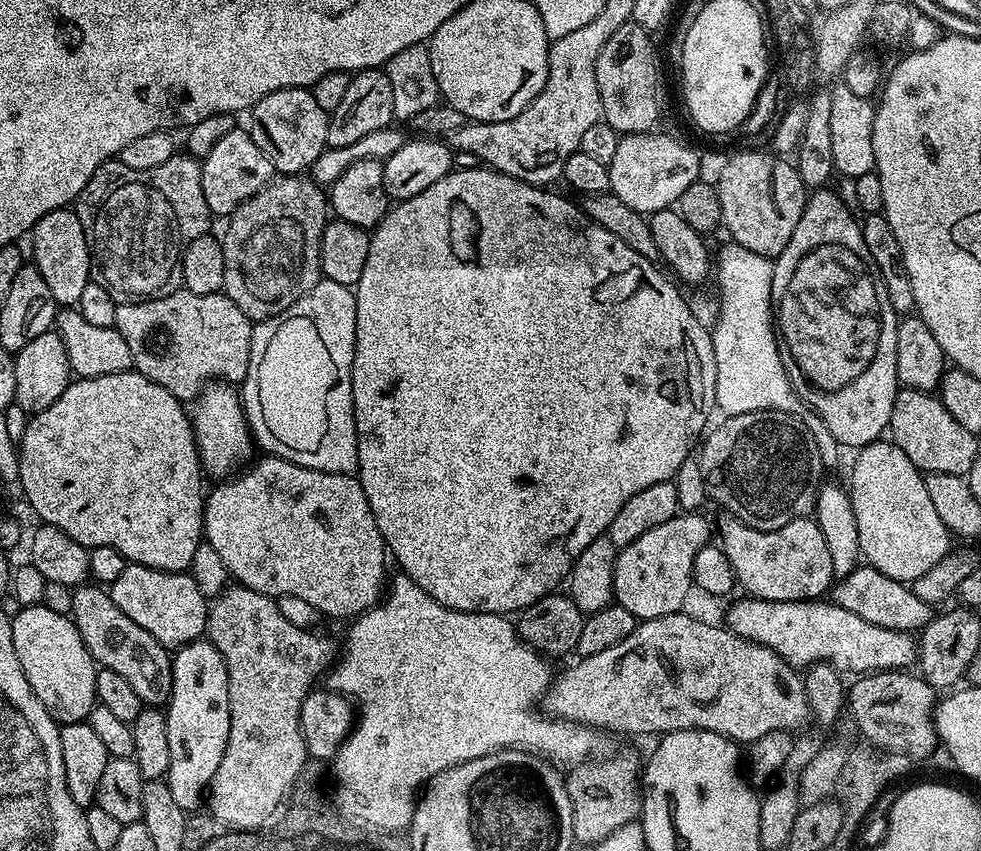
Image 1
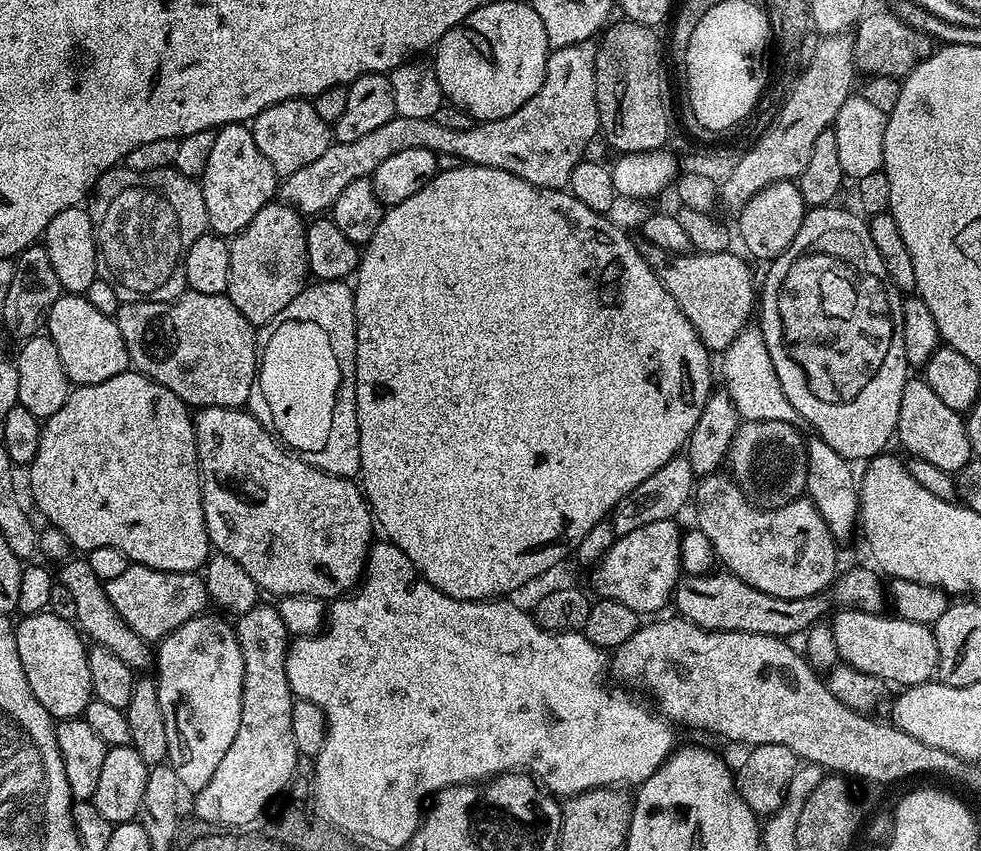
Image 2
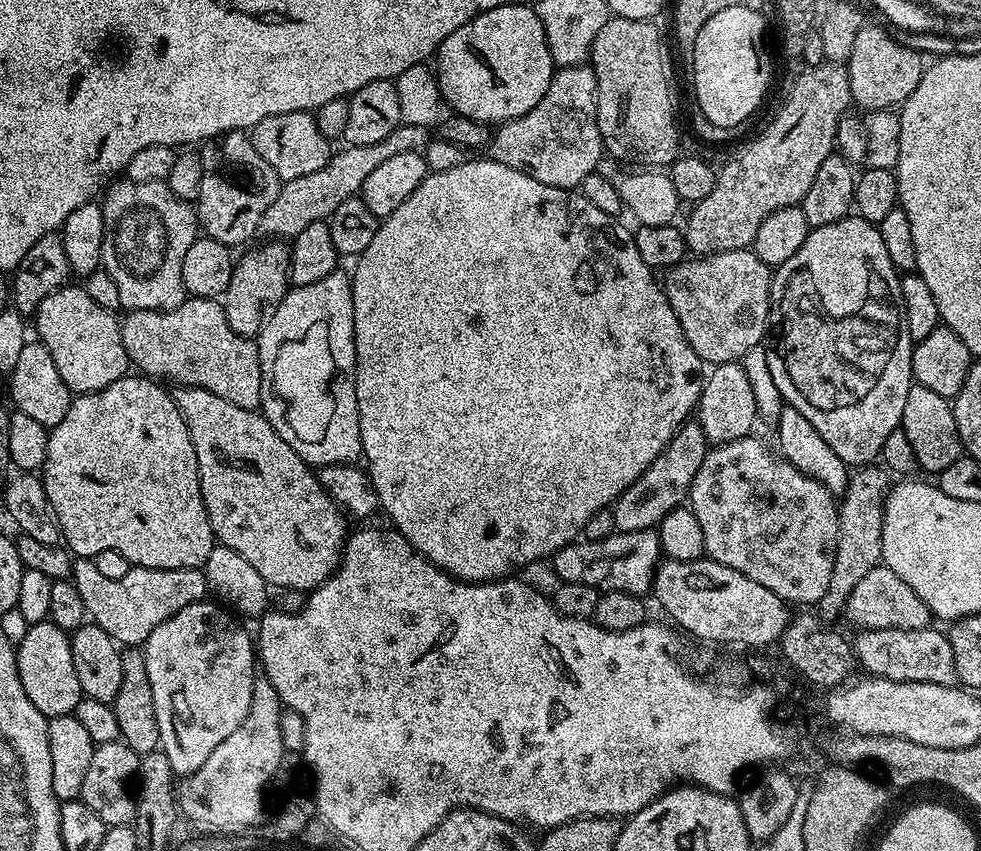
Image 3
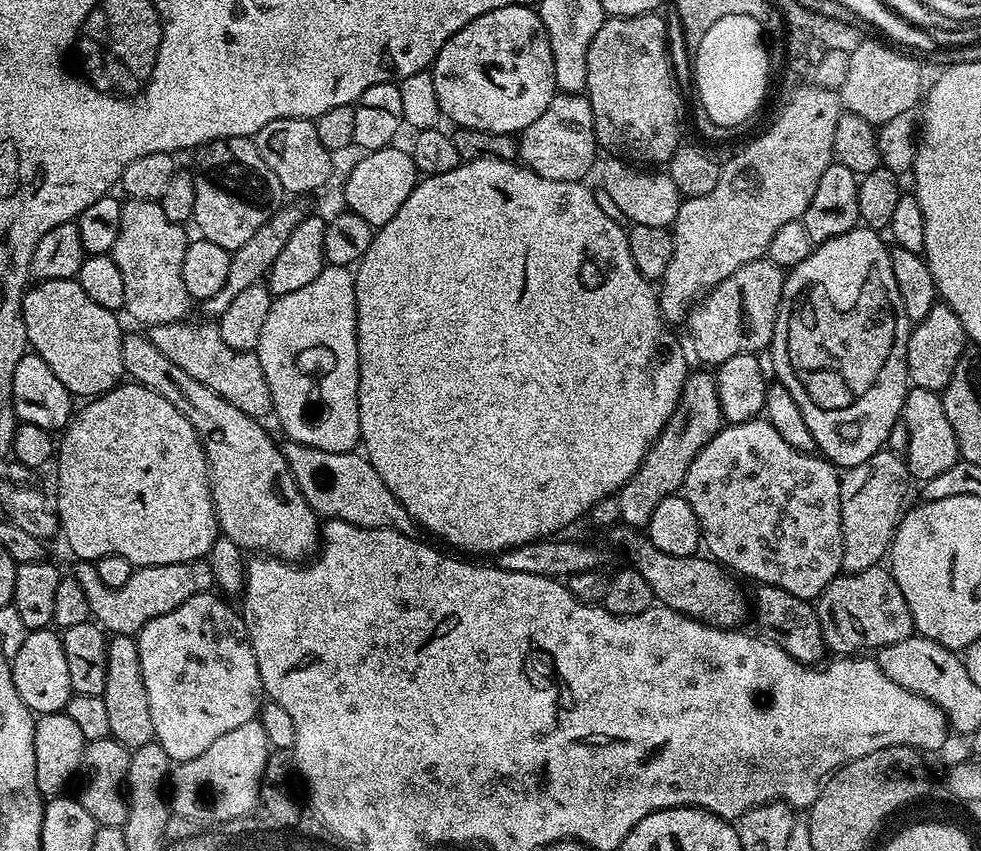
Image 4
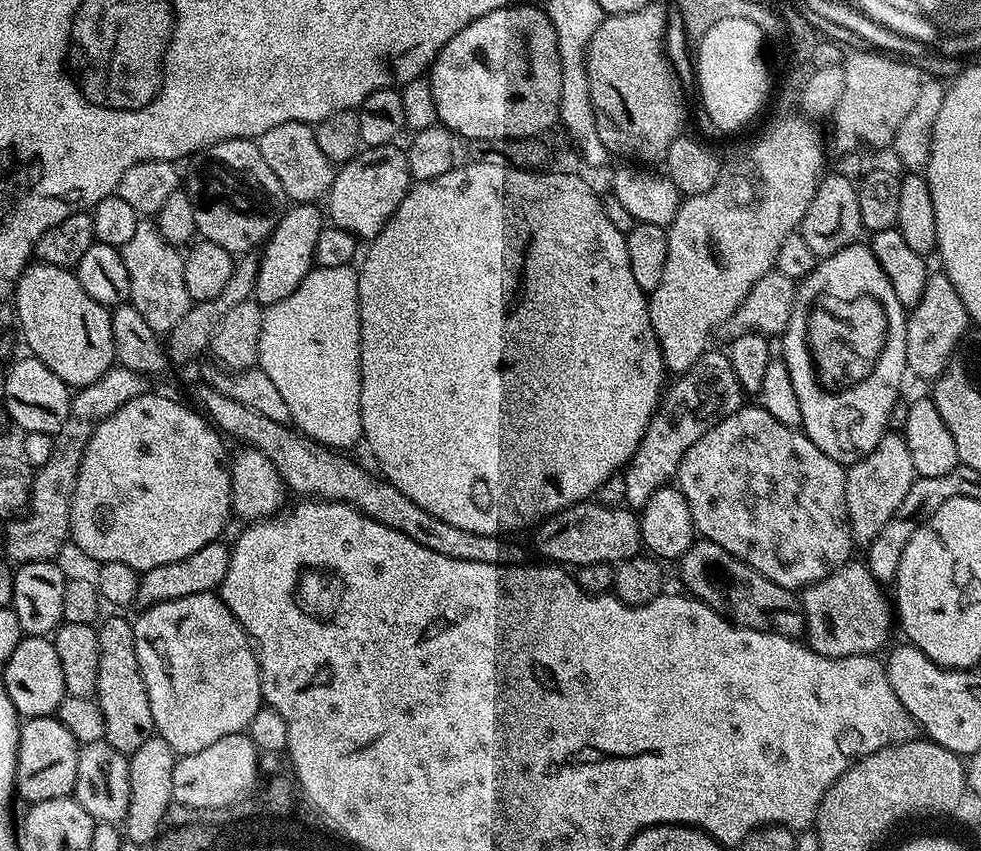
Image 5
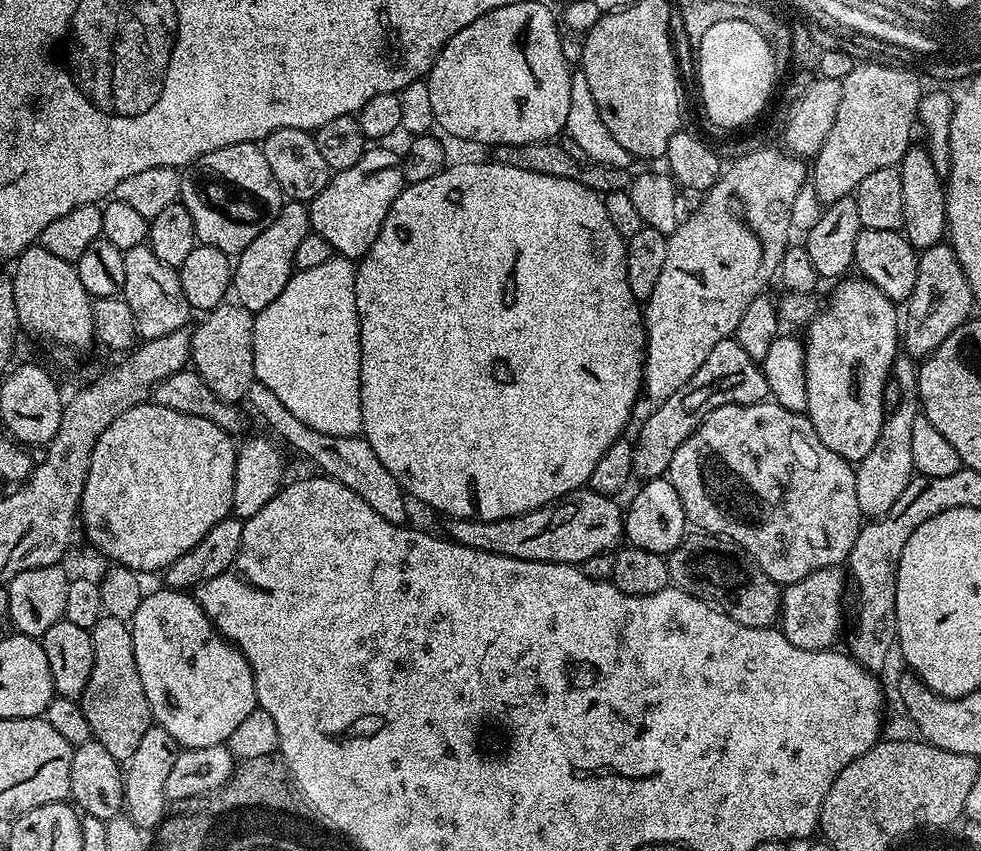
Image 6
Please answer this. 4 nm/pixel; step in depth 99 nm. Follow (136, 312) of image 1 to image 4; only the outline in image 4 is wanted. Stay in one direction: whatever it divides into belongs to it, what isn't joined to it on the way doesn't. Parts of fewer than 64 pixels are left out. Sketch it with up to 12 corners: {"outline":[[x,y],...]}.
{"outline":[[215,323],[151,325],[174,366],[242,414],[272,412],[255,351]]}

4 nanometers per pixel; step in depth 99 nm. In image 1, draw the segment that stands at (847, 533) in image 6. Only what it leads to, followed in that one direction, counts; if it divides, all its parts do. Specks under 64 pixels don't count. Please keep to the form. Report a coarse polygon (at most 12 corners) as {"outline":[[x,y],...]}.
{"outline":[[721,516],[719,546],[749,597],[833,587],[815,519],[760,530]]}

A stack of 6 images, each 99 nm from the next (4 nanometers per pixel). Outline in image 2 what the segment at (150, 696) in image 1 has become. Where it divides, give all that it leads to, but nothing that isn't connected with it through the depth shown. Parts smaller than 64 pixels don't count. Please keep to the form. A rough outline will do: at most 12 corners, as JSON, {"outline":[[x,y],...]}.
{"outline":[[68,558],[64,584],[75,623],[95,647],[133,670],[154,652],[114,610],[87,559]]}

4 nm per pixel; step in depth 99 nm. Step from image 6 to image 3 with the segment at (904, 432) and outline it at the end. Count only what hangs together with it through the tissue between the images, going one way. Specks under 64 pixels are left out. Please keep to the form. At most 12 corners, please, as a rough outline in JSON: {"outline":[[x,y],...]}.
{"outline":[[860,466],[838,500],[834,574],[818,605],[843,617],[854,586],[881,563],[889,473]]}

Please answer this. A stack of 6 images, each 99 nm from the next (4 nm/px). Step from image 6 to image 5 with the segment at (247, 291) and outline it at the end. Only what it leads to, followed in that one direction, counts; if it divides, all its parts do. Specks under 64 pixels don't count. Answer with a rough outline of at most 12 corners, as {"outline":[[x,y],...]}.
{"outline":[[293,203],[264,241],[257,304],[282,302],[314,267],[319,203]]}

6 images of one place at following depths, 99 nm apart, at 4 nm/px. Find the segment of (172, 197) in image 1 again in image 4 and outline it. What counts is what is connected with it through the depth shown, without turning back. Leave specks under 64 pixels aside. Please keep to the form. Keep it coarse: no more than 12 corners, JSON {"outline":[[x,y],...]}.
{"outline":[[128,198],[110,253],[123,311],[185,319],[190,243],[157,201]]}

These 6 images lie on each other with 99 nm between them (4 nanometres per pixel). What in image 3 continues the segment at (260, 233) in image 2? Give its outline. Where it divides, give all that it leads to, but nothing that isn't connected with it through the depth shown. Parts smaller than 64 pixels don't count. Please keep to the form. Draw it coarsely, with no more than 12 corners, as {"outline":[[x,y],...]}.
{"outline":[[290,248],[233,263],[222,303],[234,334],[259,337],[290,291]]}

